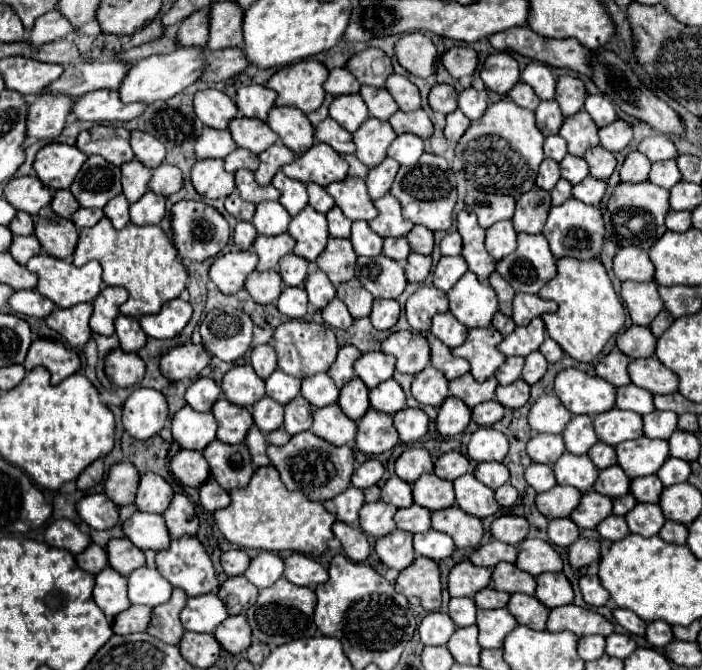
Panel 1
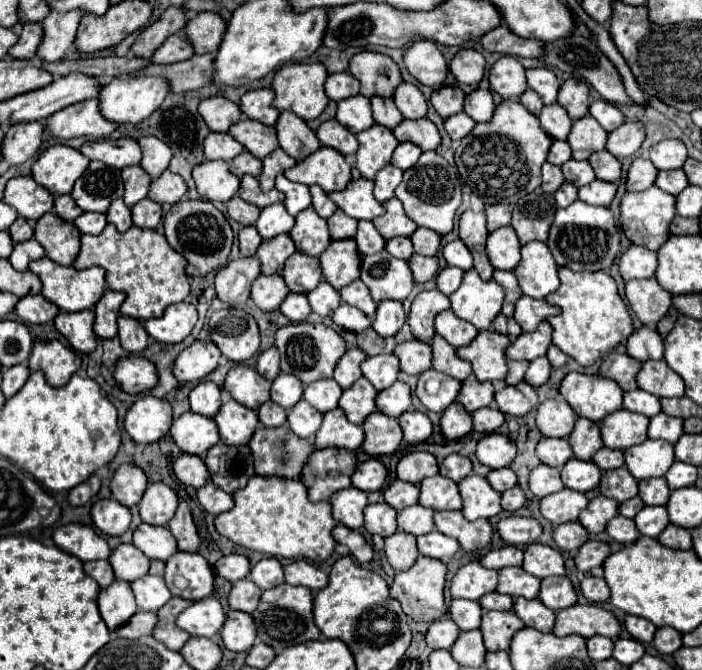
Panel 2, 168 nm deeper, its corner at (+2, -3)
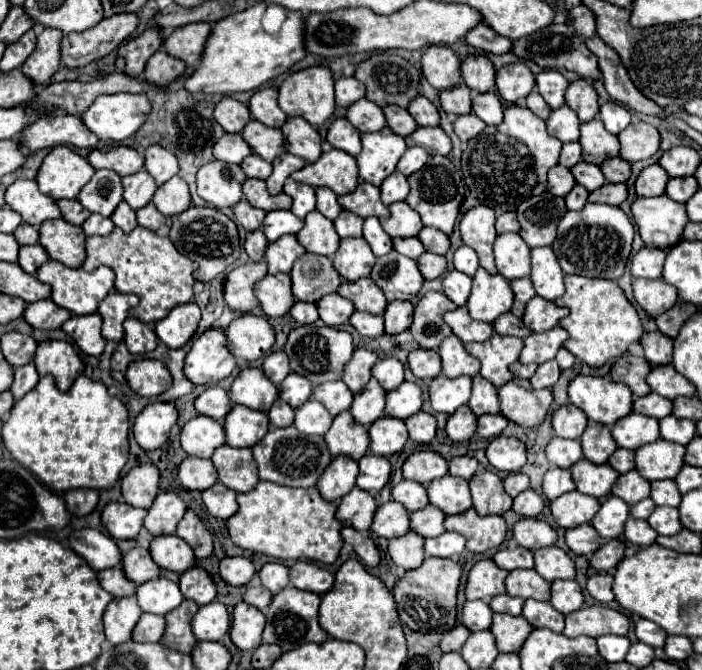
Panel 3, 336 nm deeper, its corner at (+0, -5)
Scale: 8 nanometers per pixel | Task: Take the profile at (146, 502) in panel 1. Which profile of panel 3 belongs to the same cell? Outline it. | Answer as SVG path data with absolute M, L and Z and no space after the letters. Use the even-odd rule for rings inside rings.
M160 492L152 508L148 510L144 526L152 536L174 534L184 512L186 512L186 504L180 496L172 492Z

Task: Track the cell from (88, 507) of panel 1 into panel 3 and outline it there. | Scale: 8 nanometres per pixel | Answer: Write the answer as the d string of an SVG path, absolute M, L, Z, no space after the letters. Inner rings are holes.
M110 502L102 512L102 524L116 540L130 540L138 536L146 510L134 508L130 504Z

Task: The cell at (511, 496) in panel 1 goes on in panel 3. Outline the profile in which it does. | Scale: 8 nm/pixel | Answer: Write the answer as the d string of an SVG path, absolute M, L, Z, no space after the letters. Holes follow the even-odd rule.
M532 488L520 492L520 494L514 498L514 506L512 506L512 510L514 510L516 514L524 516L524 518L534 518L534 516L538 516L538 514L542 512L542 508L544 508L542 496L538 496Z

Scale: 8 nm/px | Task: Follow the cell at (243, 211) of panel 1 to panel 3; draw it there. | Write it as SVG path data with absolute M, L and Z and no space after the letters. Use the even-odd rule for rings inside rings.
M244 198L234 206L234 216L236 220L248 230L248 232L254 232L256 228L262 226L262 220L266 216L266 210L260 210L260 208L254 208L250 206Z

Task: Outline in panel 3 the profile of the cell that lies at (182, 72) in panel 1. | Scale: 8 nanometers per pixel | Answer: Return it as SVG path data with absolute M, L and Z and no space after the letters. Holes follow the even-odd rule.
M106 94L96 98L96 102L80 114L80 120L100 140L122 142L144 124L148 110L150 100L146 94Z

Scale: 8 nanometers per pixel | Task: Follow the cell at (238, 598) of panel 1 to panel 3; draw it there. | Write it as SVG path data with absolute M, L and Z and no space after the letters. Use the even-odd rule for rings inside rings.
M250 586L246 588L246 594L244 594L244 602L256 606L258 610L264 610L270 602L272 602L272 592L266 590L264 586Z

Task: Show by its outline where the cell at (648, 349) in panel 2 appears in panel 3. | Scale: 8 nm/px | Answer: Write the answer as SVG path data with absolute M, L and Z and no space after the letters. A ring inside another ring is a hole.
M648 332L640 338L640 344L644 346L644 356L652 366L664 366L672 362L672 340L664 336L662 332Z

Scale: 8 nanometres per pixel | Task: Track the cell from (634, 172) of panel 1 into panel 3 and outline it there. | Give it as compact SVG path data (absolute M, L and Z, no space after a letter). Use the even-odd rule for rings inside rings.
M652 164L644 168L636 180L636 192L638 196L660 196L666 190L670 176L660 164Z

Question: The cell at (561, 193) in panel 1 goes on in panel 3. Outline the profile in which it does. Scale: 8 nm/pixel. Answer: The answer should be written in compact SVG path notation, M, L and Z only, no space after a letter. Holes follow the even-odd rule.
M576 184L576 186L572 188L572 192L566 196L566 206L568 206L568 210L582 210L584 204L588 202L588 194L590 194L590 192L588 192L584 186Z

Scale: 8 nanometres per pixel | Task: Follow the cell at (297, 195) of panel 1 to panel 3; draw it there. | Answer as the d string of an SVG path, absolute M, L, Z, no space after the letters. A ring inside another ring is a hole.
M288 178L288 182L284 184L284 192L288 196L292 196L294 204L292 204L292 212L298 216L298 218L306 218L308 212L312 212L316 208L316 194L314 194L314 188L308 186L308 184L300 184L300 182L294 182L292 178Z

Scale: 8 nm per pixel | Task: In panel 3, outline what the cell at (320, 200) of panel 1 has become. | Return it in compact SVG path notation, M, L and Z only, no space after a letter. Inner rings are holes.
M318 188L318 190L316 190L316 198L318 198L316 210L318 210L320 214L324 214L326 218L334 220L334 218L342 212L342 206L338 204L336 192L332 192L330 188Z

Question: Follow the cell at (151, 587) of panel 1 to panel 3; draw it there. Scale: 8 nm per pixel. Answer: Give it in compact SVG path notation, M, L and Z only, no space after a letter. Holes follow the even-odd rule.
M156 578L156 580L148 580L138 586L136 600L138 600L138 606L142 608L142 612L164 616L170 610L174 610L176 606L180 606L184 596L176 582L172 582L168 578ZM154 608L164 608L164 610L154 610Z

